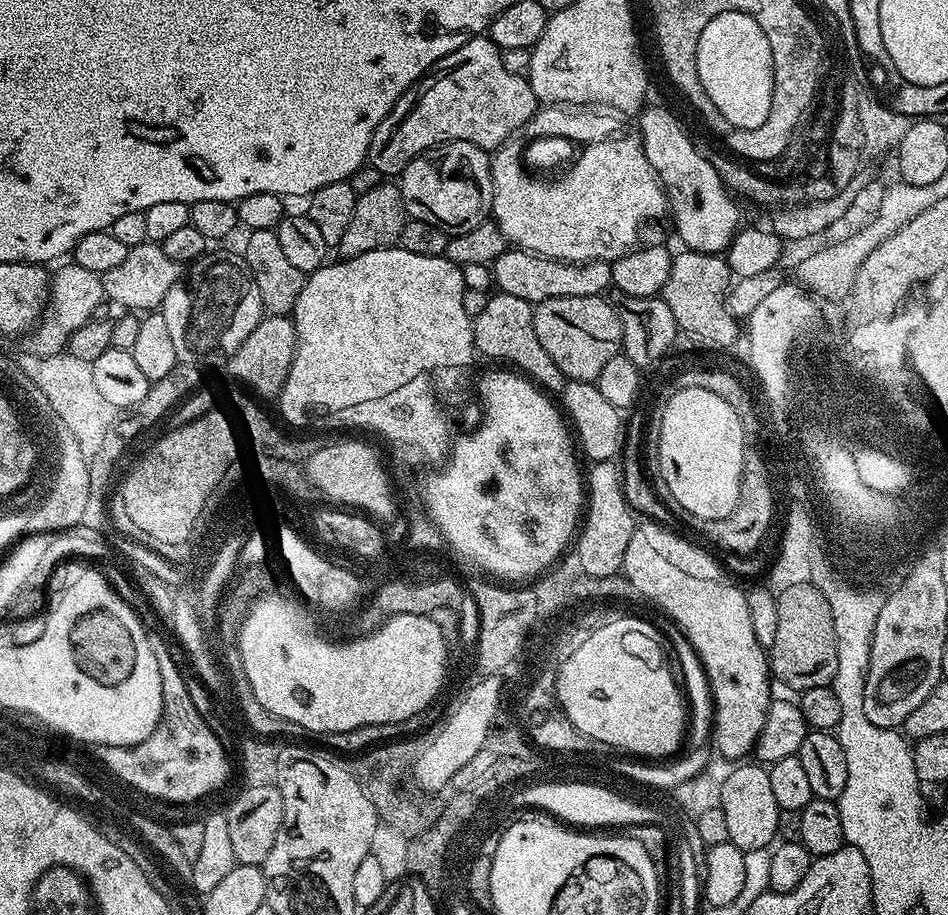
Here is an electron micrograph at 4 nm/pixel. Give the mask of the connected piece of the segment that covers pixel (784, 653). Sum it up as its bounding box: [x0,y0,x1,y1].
[770,588,838,693]

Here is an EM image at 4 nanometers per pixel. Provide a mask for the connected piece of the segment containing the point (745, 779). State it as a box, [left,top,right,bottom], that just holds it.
[719,762,780,853]

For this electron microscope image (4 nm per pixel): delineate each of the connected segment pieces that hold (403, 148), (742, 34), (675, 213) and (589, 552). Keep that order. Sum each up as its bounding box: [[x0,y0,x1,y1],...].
[[367,34,538,178],[696,12,774,128],[638,107,741,253],[574,460,638,578]]

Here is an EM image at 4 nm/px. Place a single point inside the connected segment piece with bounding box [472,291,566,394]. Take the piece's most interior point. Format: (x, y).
(504, 331)

